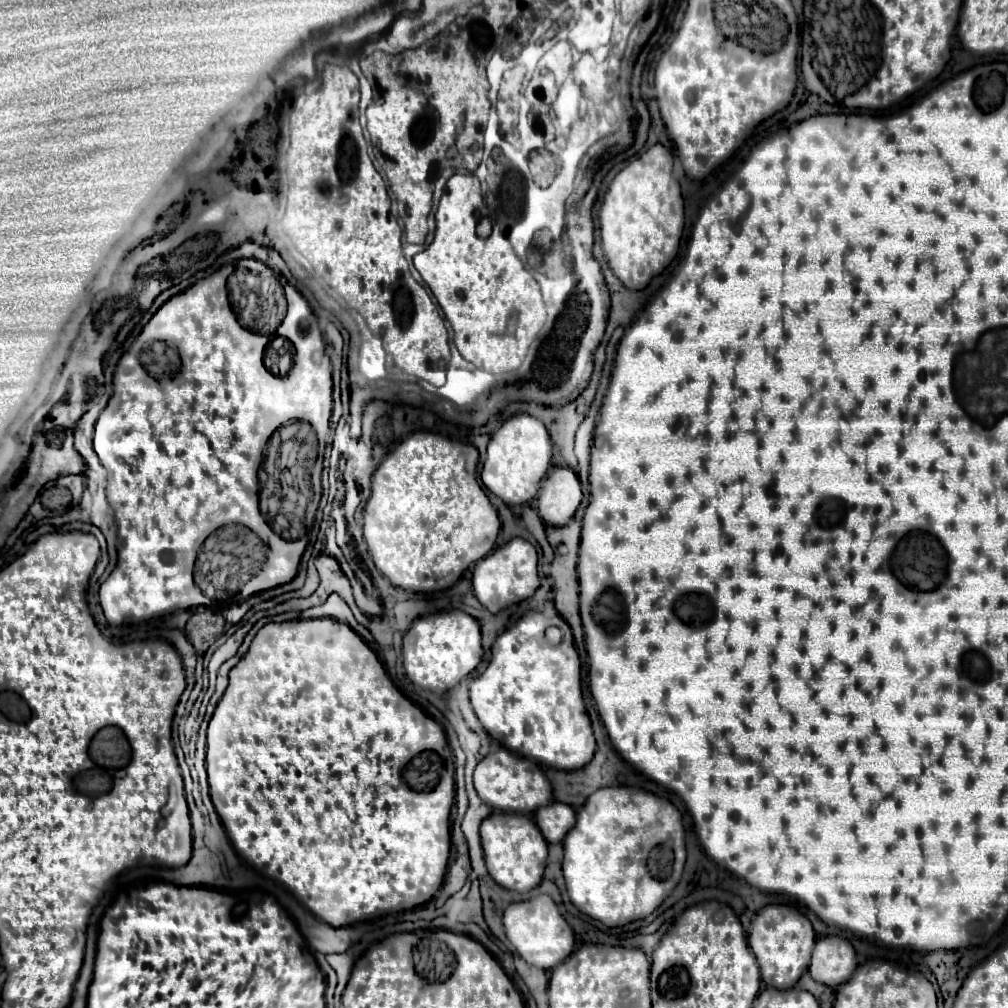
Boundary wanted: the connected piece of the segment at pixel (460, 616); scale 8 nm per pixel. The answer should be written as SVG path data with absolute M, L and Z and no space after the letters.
M459 609L416 618L410 630L404 634L402 662L406 676L412 680L412 684L434 694L452 690L462 678L475 670L482 656L484 650L480 644L480 624L470 614Z

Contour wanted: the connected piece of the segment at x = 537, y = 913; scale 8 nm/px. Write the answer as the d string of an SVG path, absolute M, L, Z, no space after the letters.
M546 894L530 898L526 902L514 902L504 910L504 928L508 940L514 944L516 952L532 966L550 970L560 964L575 949L575 937L570 924L560 914L554 900Z

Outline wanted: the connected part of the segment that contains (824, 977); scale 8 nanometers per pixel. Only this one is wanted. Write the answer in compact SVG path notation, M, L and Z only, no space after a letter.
M826 936L816 940L812 964L808 968L810 976L816 982L836 988L838 984L844 984L854 970L856 970L856 952L848 940L838 936Z

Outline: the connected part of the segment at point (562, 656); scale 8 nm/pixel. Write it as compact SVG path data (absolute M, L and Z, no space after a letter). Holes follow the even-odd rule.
M549 607L546 614L528 611L526 616L522 616L496 638L496 642L492 644L492 660L488 668L470 684L470 702L484 730L504 748L516 754L536 758L536 762L558 770L578 770L594 756L596 742L580 690L580 658L574 648L570 626L562 620L554 607ZM552 626L562 632L558 644L550 644L546 640L544 632Z

